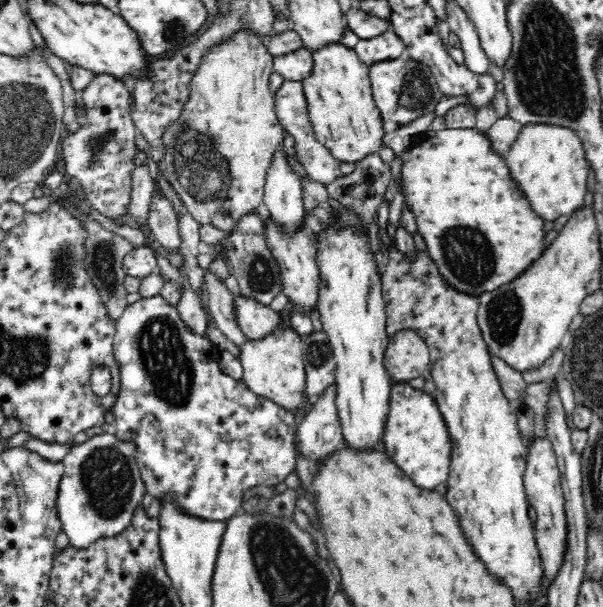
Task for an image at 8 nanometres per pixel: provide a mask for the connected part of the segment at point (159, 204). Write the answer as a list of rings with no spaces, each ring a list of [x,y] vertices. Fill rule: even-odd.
[[[154,190],[150,196],[146,224],[150,228],[152,238],[156,238],[166,249],[179,248],[181,238],[176,213],[160,190]]]

